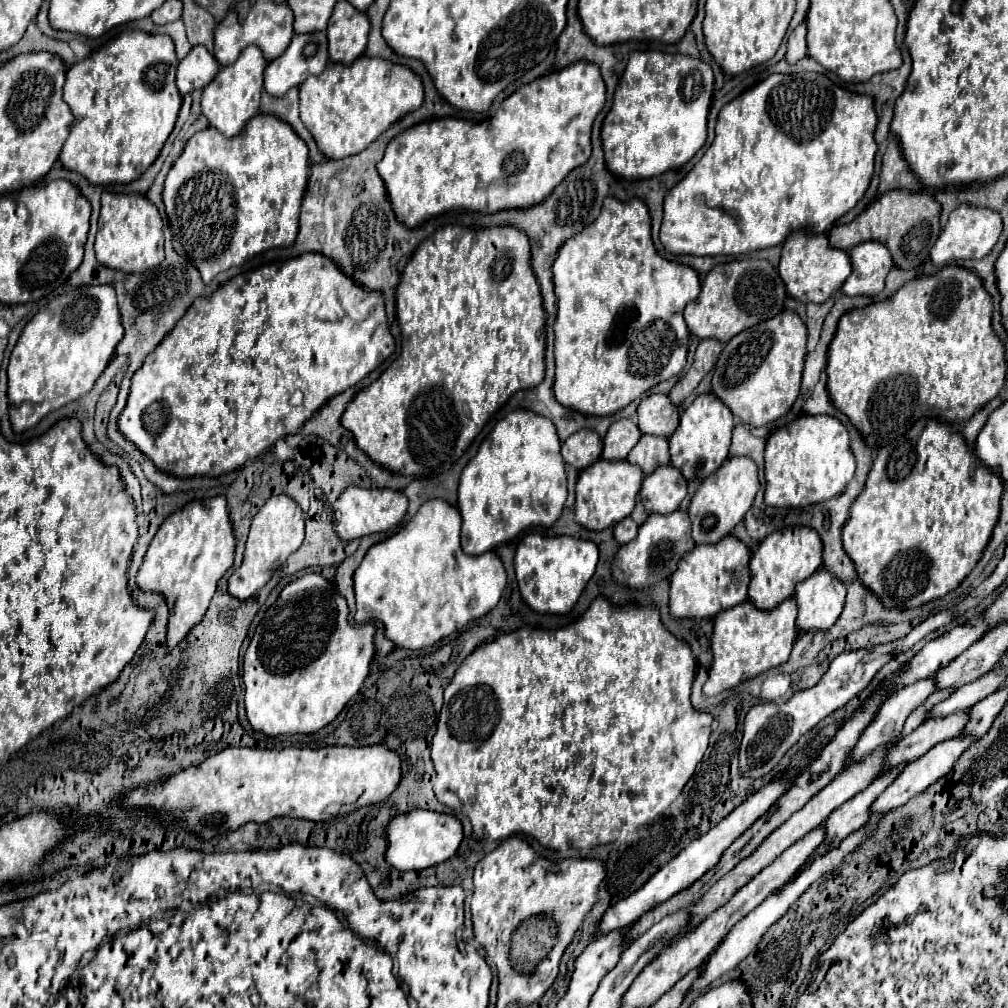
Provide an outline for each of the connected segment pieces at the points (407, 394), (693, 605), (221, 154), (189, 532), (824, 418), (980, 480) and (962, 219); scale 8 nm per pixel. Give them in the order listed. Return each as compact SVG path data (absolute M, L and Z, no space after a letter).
M444 225L438 227L428 239L424 239L408 261L402 279L396 289L396 315L402 329L402 351L398 359L366 389L362 389L344 411L342 425L354 433L356 445L378 465L390 469L392 473L406 477L436 477L452 467L452 463L468 449L474 437L482 431L492 413L508 401L508 397L520 389L530 389L544 379L544 349L546 349L546 311L542 307L540 285L532 273L530 263L530 245L528 235L520 233L514 225L496 225L496 227L464 227L464 225Z
M734 535L720 539L716 545L696 545L692 553L680 559L676 573L670 577L670 615L676 619L712 617L746 601L750 583L748 563L748 547Z
M254 115L244 129L230 139L214 127L194 133L166 175L162 193L176 253L186 257L200 271L204 283L210 283L220 271L242 265L252 255L274 247L290 247L298 233L298 215L308 173L310 163L306 143L286 121L274 115Z
M222 495L190 501L160 525L144 555L136 583L142 591L162 593L168 601L168 649L174 649L206 613L218 581L234 565L234 549L234 529L228 517L226 497Z
M800 415L798 419L776 429L766 441L766 491L764 501L770 507L806 507L828 501L840 495L846 483L852 479L856 461L850 449L850 435L840 419L830 415Z
M920 419L916 421L916 425L898 441L882 447L872 463L872 469L868 473L866 479L866 487L862 489L862 493L856 497L854 505L850 507L850 517L842 529L842 543L844 543L844 551L848 553L848 557L852 559L856 573L860 577L860 581L884 603L884 607L888 609L914 609L920 607L932 599L940 599L944 595L948 595L950 591L954 591L964 579L966 575L974 569L974 565L980 561L984 547L990 541L992 529L998 521L1000 515L1000 501L1002 496L1002 479L997 469L985 467L976 457L974 453L968 449L968 445L964 443L964 437L952 429L952 425L942 423L938 419Z
M962 203L958 209L954 209L950 213L950 219L948 219L946 227L942 229L936 245L932 247L932 253L930 253L932 263L936 267L944 267L950 261L982 259L992 251L992 247L996 245L1000 233L1002 233L1002 217L996 211Z

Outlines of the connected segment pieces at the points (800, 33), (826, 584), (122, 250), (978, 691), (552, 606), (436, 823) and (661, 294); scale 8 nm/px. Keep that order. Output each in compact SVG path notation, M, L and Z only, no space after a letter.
M800 23L792 35L788 37L788 53L786 53L786 61L792 65L796 61L800 61L802 57L806 57L808 47L806 47L806 23Z
M820 567L812 577L796 585L794 597L798 601L796 625L804 631L826 631L842 613L846 587L834 573Z
M102 193L102 209L96 233L96 259L116 271L142 273L164 261L162 217L154 203L140 193Z
M992 669L988 671L986 675L982 675L980 679L956 689L948 699L944 699L940 705L934 705L930 711L928 711L928 717L926 719L932 719L932 717L948 717L950 713L958 713L958 711L964 711L972 705L976 705L978 701L982 701L984 697L988 697L990 693L994 693L1002 683L1006 681L1004 673L1000 669Z
M528 533L522 537L514 557L514 569L522 599L538 613L568 613L578 601L588 579L594 575L596 563L598 547L592 541L566 535L546 537L540 533Z
M416 809L406 815L396 815L388 827L386 861L398 871L422 871L452 859L462 843L462 823L448 813Z
M606 197L600 217L560 247L552 273L558 299L554 323L554 395L558 403L584 415L610 417L660 381L666 381L684 369L690 333L682 311L686 303L700 295L700 277L692 267L666 261L658 255L650 237L650 213L640 199L624 203Z

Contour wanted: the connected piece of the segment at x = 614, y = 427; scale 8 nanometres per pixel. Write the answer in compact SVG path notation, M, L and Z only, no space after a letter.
M620 419L610 425L606 437L604 437L604 459L626 459L630 449L638 443L642 437L638 425L632 419Z

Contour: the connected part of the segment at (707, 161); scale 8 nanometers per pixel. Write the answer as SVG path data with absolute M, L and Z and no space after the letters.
M790 73L790 75L770 75L756 87L744 91L730 103L726 103L718 115L716 123L716 139L714 143L706 149L702 159L692 167L692 171L678 183L674 185L666 199L664 199L664 219L662 219L662 229L660 229L660 241L668 253L674 255L744 255L752 253L758 249L768 249L776 247L786 241L786 237L792 231L798 231L800 227L810 227L816 233L826 233L838 217L854 209L854 205L864 197L872 173L874 173L874 157L876 157L876 141L874 141L874 129L876 129L878 117L874 111L874 101L872 95L858 95L850 93L838 85L832 85L832 81L822 75L822 73Z

